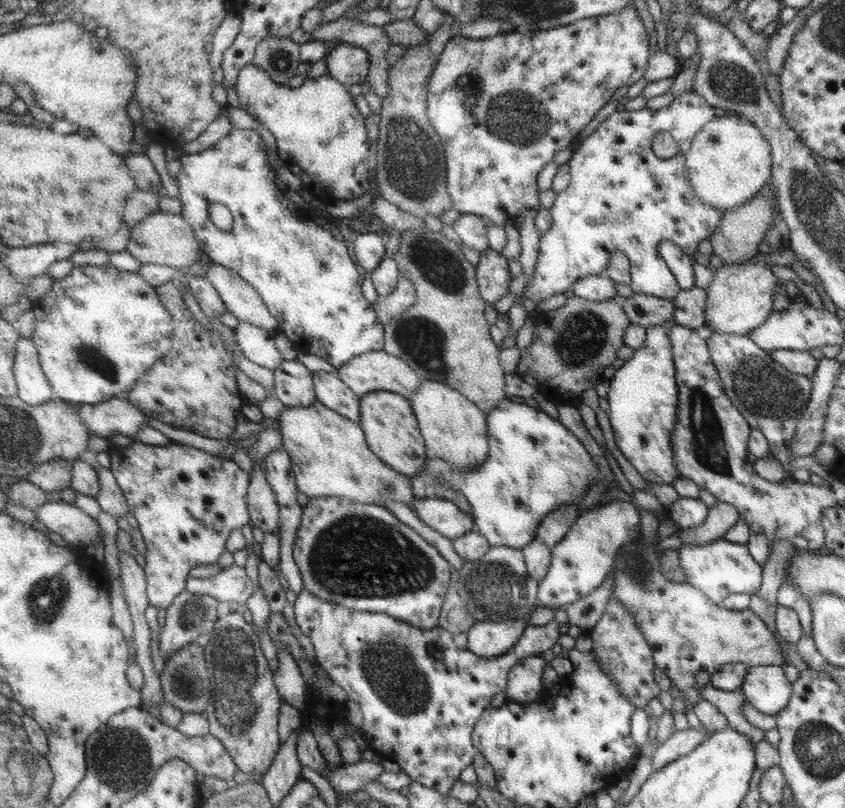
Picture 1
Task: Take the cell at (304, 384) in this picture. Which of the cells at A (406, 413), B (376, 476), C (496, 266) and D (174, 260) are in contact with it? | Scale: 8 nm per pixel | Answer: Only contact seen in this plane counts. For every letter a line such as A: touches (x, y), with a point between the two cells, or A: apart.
A: apart
B: touches (300, 406)
C: apart
D: apart

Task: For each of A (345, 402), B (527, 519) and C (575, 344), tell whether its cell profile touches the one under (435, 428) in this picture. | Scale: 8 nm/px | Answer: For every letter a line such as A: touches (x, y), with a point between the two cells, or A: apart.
A: apart
B: touches (474, 465)
C: apart

